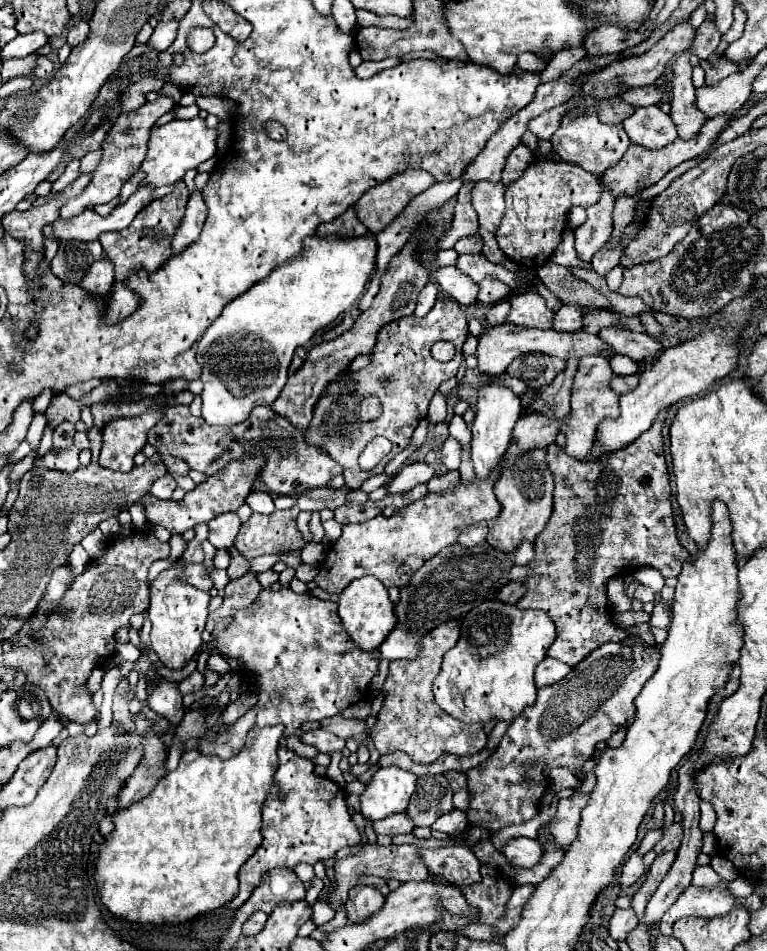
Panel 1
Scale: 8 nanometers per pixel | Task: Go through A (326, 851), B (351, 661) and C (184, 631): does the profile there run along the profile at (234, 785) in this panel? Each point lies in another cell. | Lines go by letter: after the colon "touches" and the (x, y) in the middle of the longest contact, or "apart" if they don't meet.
A: touches (261, 826)
B: touches (217, 754)
C: apart

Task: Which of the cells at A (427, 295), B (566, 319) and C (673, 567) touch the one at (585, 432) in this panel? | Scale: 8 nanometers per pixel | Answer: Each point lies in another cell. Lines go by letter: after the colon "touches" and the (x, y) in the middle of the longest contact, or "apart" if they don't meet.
A: apart
B: apart
C: touches (572, 456)

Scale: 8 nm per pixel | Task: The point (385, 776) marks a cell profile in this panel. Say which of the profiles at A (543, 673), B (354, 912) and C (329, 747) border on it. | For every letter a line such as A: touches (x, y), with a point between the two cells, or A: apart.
A: apart
B: apart
C: apart

